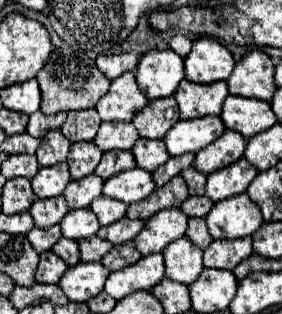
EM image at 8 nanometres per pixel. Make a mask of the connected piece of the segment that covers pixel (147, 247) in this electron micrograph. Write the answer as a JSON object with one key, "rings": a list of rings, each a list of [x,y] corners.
{"rings":[[[178,207],[162,209],[146,221],[146,227],[138,233],[134,245],[142,255],[158,253],[168,243],[184,237],[186,227],[188,227],[188,217],[182,215]]]}

